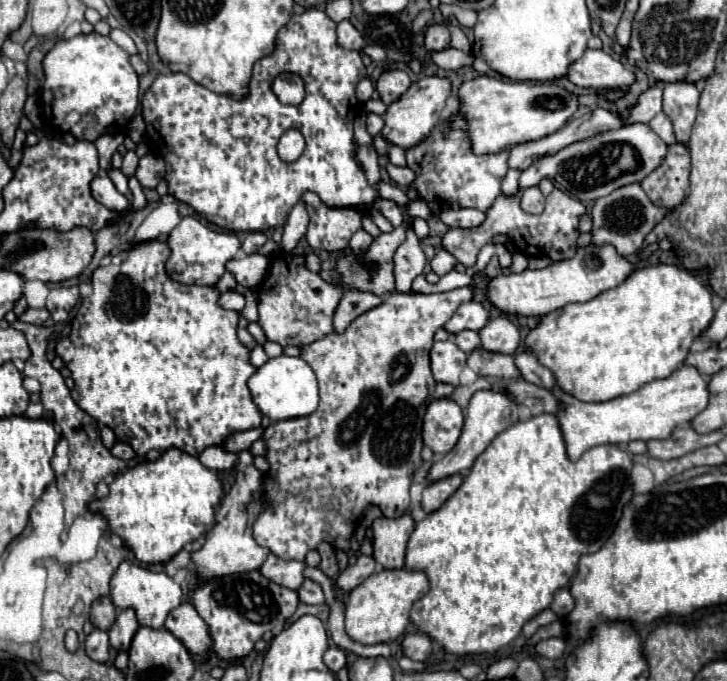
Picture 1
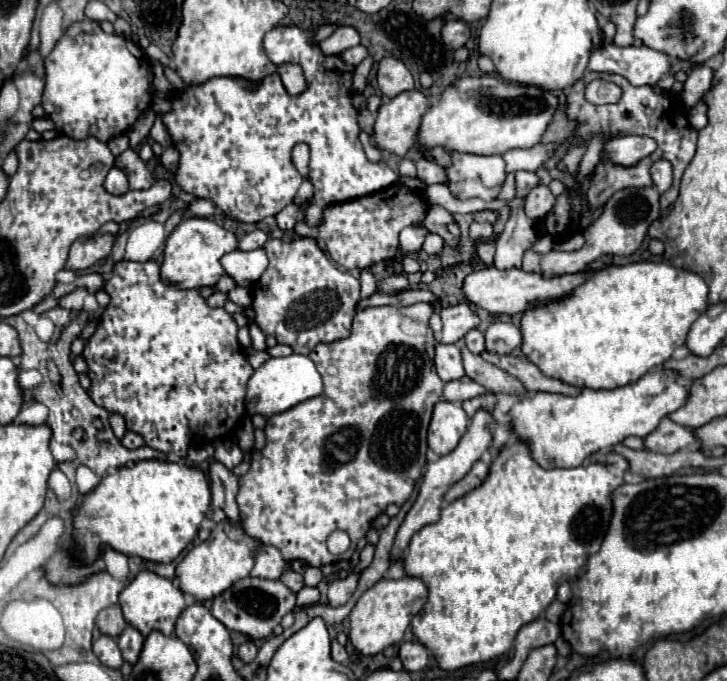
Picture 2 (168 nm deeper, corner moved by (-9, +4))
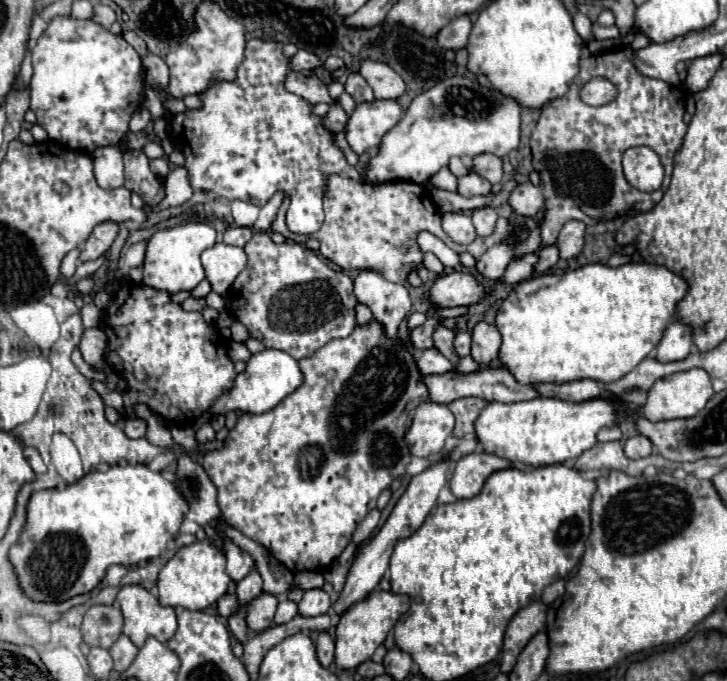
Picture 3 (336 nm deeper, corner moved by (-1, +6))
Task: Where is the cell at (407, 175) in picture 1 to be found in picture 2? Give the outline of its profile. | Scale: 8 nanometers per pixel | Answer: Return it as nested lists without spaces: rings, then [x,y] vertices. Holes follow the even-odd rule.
[[[420,157],[420,159],[416,161],[416,169],[418,169],[418,179],[424,181],[426,185],[434,185],[434,183],[448,185],[448,177],[446,177],[444,167],[440,167],[438,163],[434,163],[432,159]]]

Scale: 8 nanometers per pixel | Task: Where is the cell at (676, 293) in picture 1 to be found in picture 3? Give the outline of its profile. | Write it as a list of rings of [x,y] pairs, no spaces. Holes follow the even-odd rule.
[[[628,263],[622,267],[584,265],[564,275],[532,277],[516,285],[498,309],[496,327],[502,335],[498,357],[522,385],[538,381],[568,383],[576,379],[592,379],[598,383],[618,381],[656,349],[688,289],[686,279],[668,267],[650,263]]]

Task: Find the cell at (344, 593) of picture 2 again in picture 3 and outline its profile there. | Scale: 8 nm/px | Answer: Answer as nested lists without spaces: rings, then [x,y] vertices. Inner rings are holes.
[[[310,589],[302,597],[302,601],[298,605],[298,613],[316,617],[316,615],[328,613],[330,607],[332,607],[332,599],[330,599],[330,595],[326,595],[324,589]]]

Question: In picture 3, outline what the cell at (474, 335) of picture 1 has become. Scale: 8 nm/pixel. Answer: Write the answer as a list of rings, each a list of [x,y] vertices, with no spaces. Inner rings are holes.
[[[462,331],[456,335],[456,341],[454,341],[454,347],[456,347],[456,353],[460,357],[466,357],[470,355],[470,349],[472,349],[472,335],[468,331]]]

